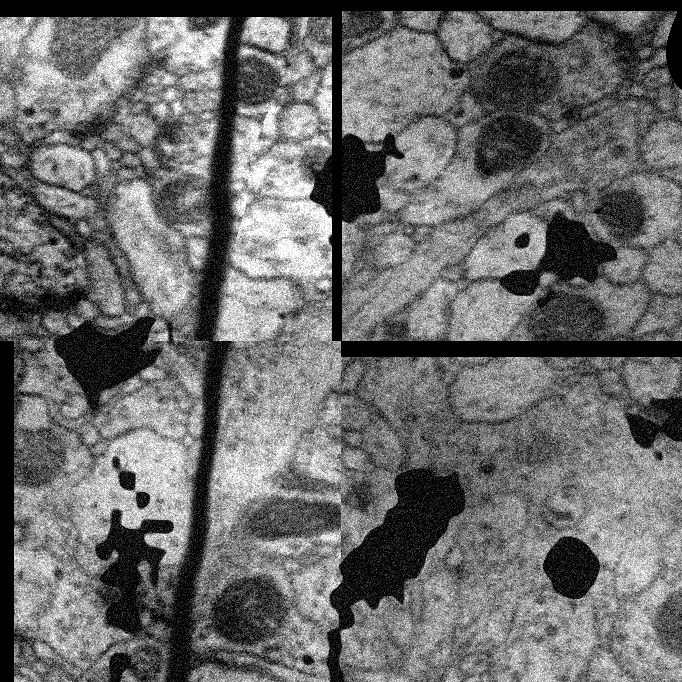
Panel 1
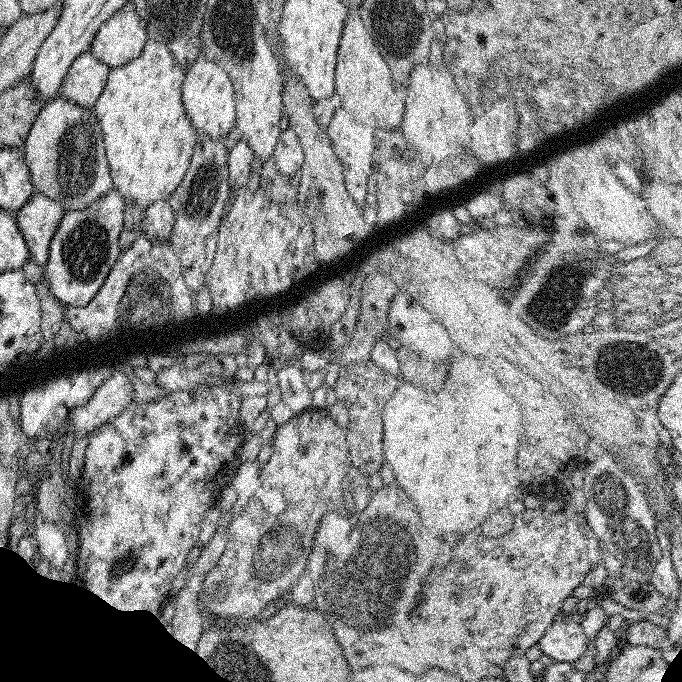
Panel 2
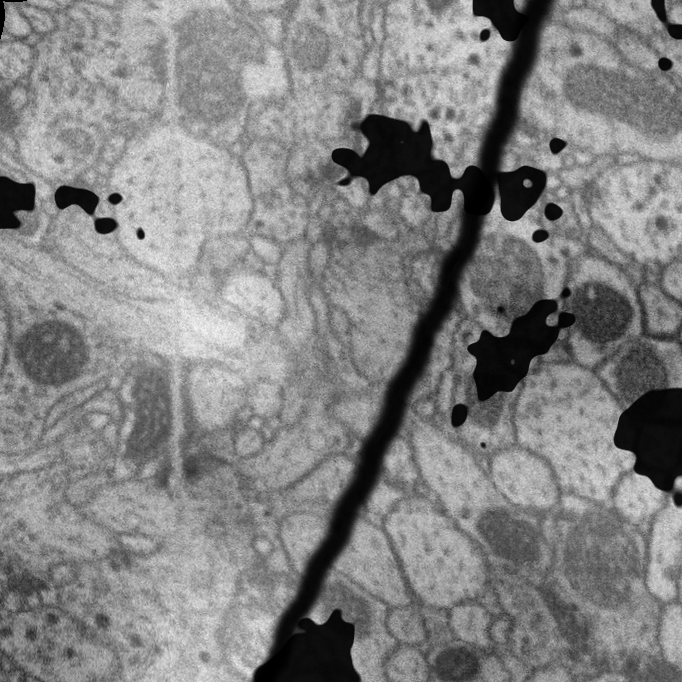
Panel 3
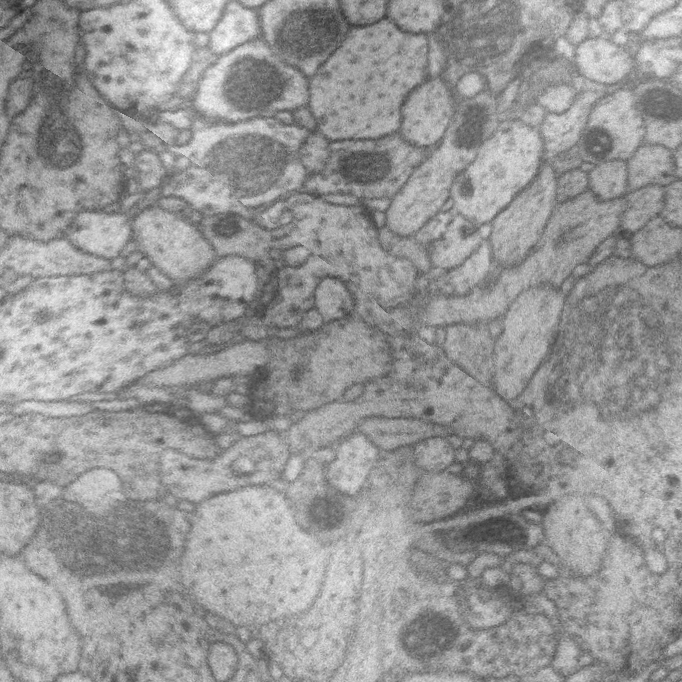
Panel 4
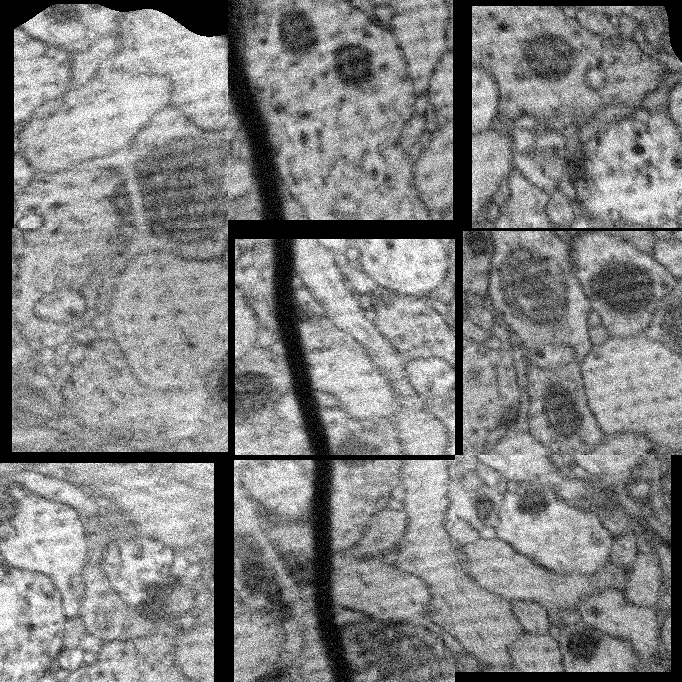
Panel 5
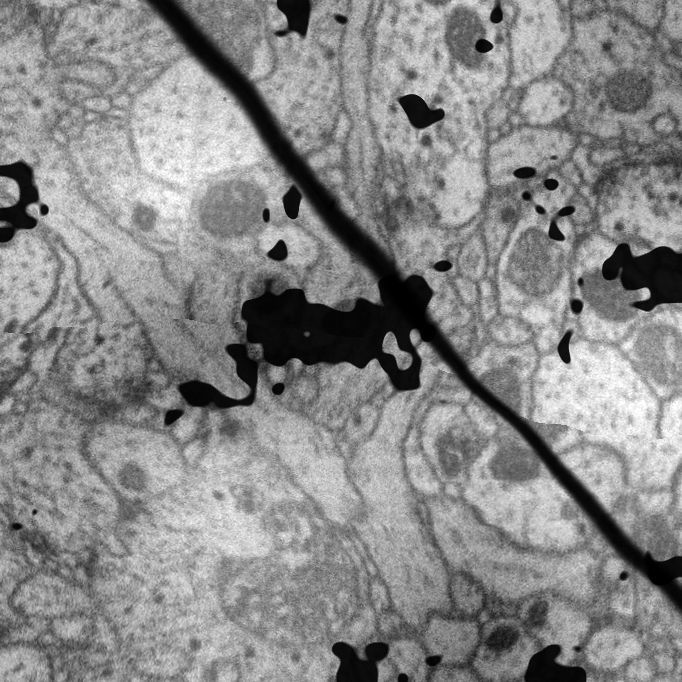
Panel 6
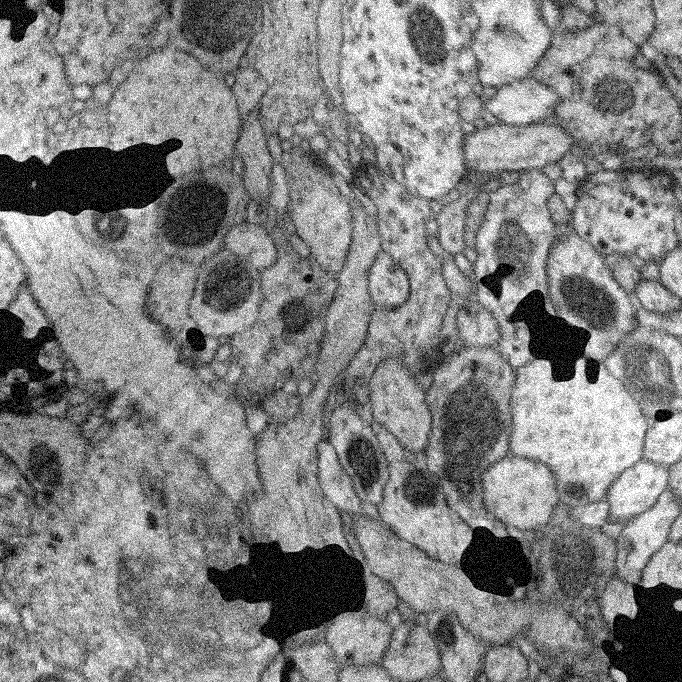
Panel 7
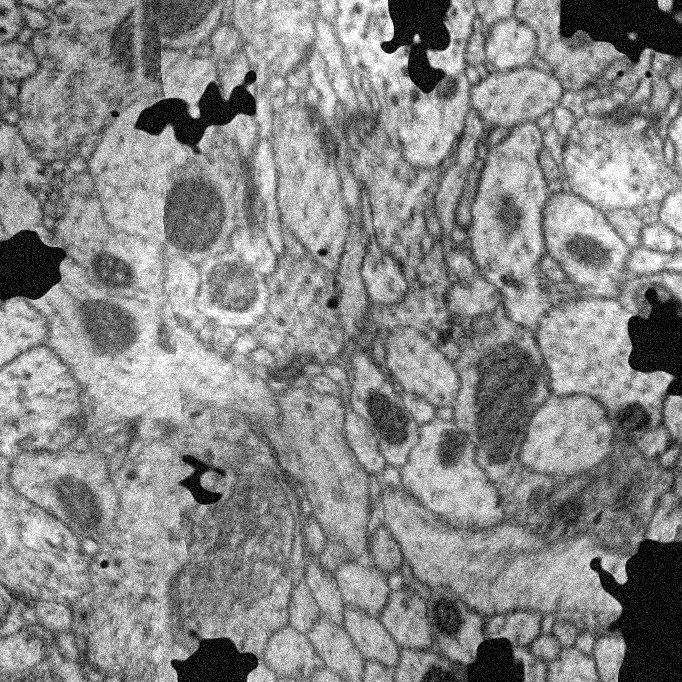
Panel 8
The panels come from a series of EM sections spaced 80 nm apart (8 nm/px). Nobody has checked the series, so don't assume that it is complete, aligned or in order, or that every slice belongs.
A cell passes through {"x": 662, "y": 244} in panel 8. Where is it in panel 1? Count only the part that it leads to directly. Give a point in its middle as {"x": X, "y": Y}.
{"x": 266, "y": 27}

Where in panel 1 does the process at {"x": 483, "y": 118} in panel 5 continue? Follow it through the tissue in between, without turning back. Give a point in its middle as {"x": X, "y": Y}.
{"x": 69, "y": 164}

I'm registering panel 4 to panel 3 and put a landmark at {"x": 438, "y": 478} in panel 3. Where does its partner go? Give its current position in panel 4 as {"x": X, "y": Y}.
{"x": 438, "y": 192}

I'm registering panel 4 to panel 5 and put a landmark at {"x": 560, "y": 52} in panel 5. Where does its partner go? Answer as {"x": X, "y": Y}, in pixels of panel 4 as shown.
{"x": 52, "y": 134}

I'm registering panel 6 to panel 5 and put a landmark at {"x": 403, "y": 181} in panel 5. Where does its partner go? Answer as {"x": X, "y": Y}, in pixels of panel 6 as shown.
{"x": 468, "y": 151}

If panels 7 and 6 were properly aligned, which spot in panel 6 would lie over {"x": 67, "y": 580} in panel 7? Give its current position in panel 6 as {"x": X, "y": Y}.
{"x": 159, "y": 589}

